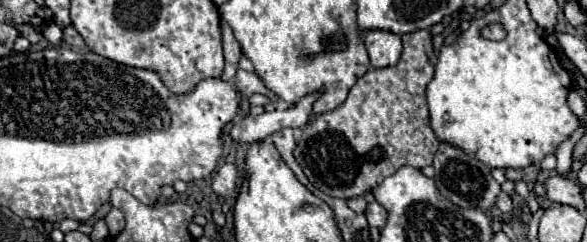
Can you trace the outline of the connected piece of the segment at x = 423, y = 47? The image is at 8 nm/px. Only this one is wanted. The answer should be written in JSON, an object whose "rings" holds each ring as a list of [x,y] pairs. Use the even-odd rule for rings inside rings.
{"rings":[[[429,29],[405,33],[401,39],[403,39],[403,55],[397,65],[385,67],[385,69],[369,69],[353,85],[345,103],[331,111],[317,115],[313,121],[309,121],[301,133],[301,139],[297,141],[297,147],[293,151],[297,163],[303,167],[307,179],[317,189],[321,189],[325,195],[339,197],[339,199],[351,199],[351,197],[363,195],[365,191],[371,191],[385,177],[393,175],[403,165],[421,169],[421,167],[433,163],[433,155],[441,141],[435,137],[435,133],[429,125],[425,89],[427,89],[427,83],[433,79],[437,55],[433,51]]]}

